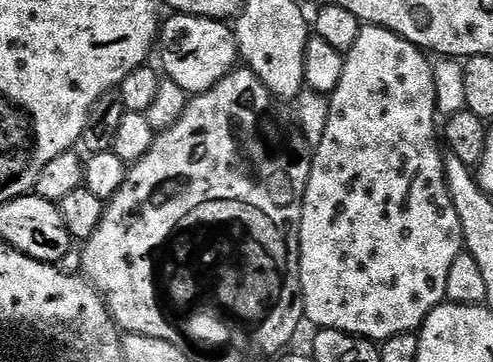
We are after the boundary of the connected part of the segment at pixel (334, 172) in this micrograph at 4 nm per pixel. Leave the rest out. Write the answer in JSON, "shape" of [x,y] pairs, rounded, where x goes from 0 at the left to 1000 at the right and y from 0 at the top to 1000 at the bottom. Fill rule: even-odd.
{"shape":[[[736,69],[724,97],[724,119],[700,152],[692,229],[684,229],[677,257],[669,260],[663,293],[663,331],[653,348],[655,381],[635,412],[631,436],[631,481],[615,552],[615,591],[606,619],[606,804],[611,851],[621,884],[633,887],[647,909],[682,909],[694,920],[714,920],[720,931],[740,931],[746,942],[775,948],[797,925],[840,920],[856,901],[858,884],[888,843],[901,840],[911,776],[911,738],[919,738],[919,715],[941,696],[935,605],[927,605],[927,583],[919,583],[919,550],[911,550],[907,486],[903,483],[901,414],[895,409],[895,378],[882,370],[886,309],[886,202],[874,193],[868,149],[807,102],[797,86],[775,80],[763,69]]]}

